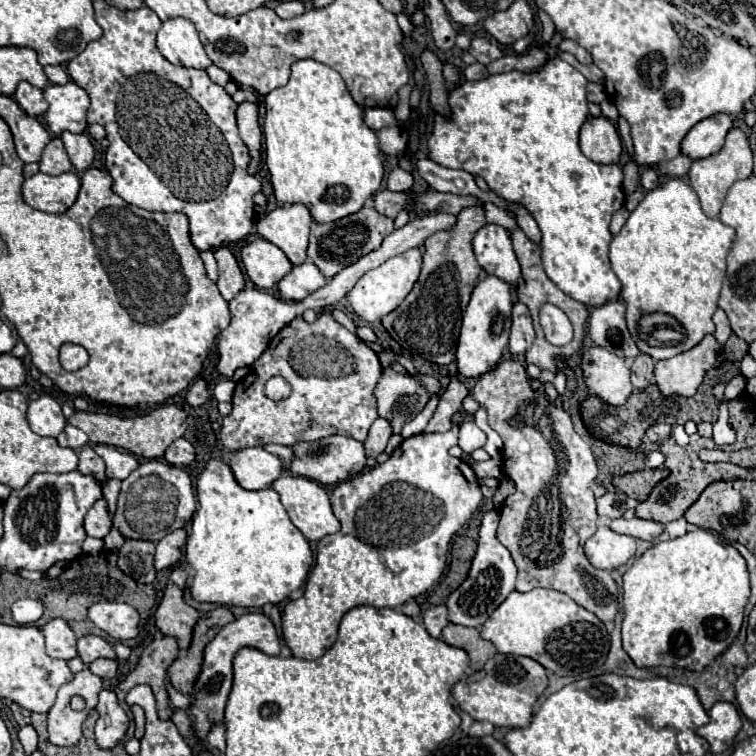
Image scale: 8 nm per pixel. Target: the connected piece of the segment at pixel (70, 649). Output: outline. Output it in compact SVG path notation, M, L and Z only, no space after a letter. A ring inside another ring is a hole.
M52 619L42 627L46 637L46 653L56 659L72 659L76 657L76 635L68 627L64 619Z

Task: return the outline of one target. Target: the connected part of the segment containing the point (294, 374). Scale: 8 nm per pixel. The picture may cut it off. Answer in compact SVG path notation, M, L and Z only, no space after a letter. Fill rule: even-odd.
M328 311L320 313L314 323L304 323L304 319L298 317L270 341L268 349L252 365L252 371L242 381L236 383L232 413L222 419L220 439L230 451L238 451L242 447L252 447L252 445L264 445L264 443L294 445L296 441L316 441L336 433L352 437L356 441L364 441L370 425L378 419L376 399L372 391L380 375L382 375L382 367L378 355L364 341L360 341L346 327L342 327L332 317L332 313ZM292 351L296 351L296 369L290 365ZM274 375L284 377L292 385L292 393L284 401L272 401L264 395L264 383Z

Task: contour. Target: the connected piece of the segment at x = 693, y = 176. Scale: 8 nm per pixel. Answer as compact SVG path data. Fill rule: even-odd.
M734 127L726 135L726 143L724 143L724 147L718 153L714 153L714 155L710 155L706 159L696 159L692 163L690 173L688 173L688 179L690 179L690 187L700 197L702 211L708 217L718 217L720 207L722 207L722 201L724 201L728 189L732 187L732 183L734 181L740 181L740 179L746 179L750 175L752 175L752 151L748 147L746 135L740 129Z

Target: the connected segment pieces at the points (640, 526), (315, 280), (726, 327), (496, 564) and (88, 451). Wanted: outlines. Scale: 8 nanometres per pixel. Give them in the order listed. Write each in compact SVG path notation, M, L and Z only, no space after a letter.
M618 517L618 519L612 519L608 527L612 531L616 531L616 533L624 533L624 535L630 535L634 539L644 539L644 541L656 539L662 533L662 529L664 529L662 523L646 521L646 519L638 519L638 517L634 517L630 521Z
M306 259L302 265L292 267L292 271L280 279L278 293L286 301L302 301L306 299L306 295L314 293L324 285L326 285L324 275L310 259Z
M716 309L716 313L714 313L714 325L716 325L714 337L716 337L716 341L720 345L724 345L728 341L728 337L730 337L732 329L730 329L730 321L728 321L728 317L726 317L726 313L722 309Z
M492 509L482 517L482 525L478 531L478 549L472 559L468 577L446 599L448 619L456 625L480 627L492 615L492 611L508 597L508 593L514 591L516 567L514 567L510 551L496 539L496 531L498 531L498 513Z
M90 445L82 447L78 451L78 457L80 457L80 463L78 463L78 471L84 473L84 475L94 475L100 483L106 481L106 473L104 473L104 461L100 455L94 453L94 449Z

